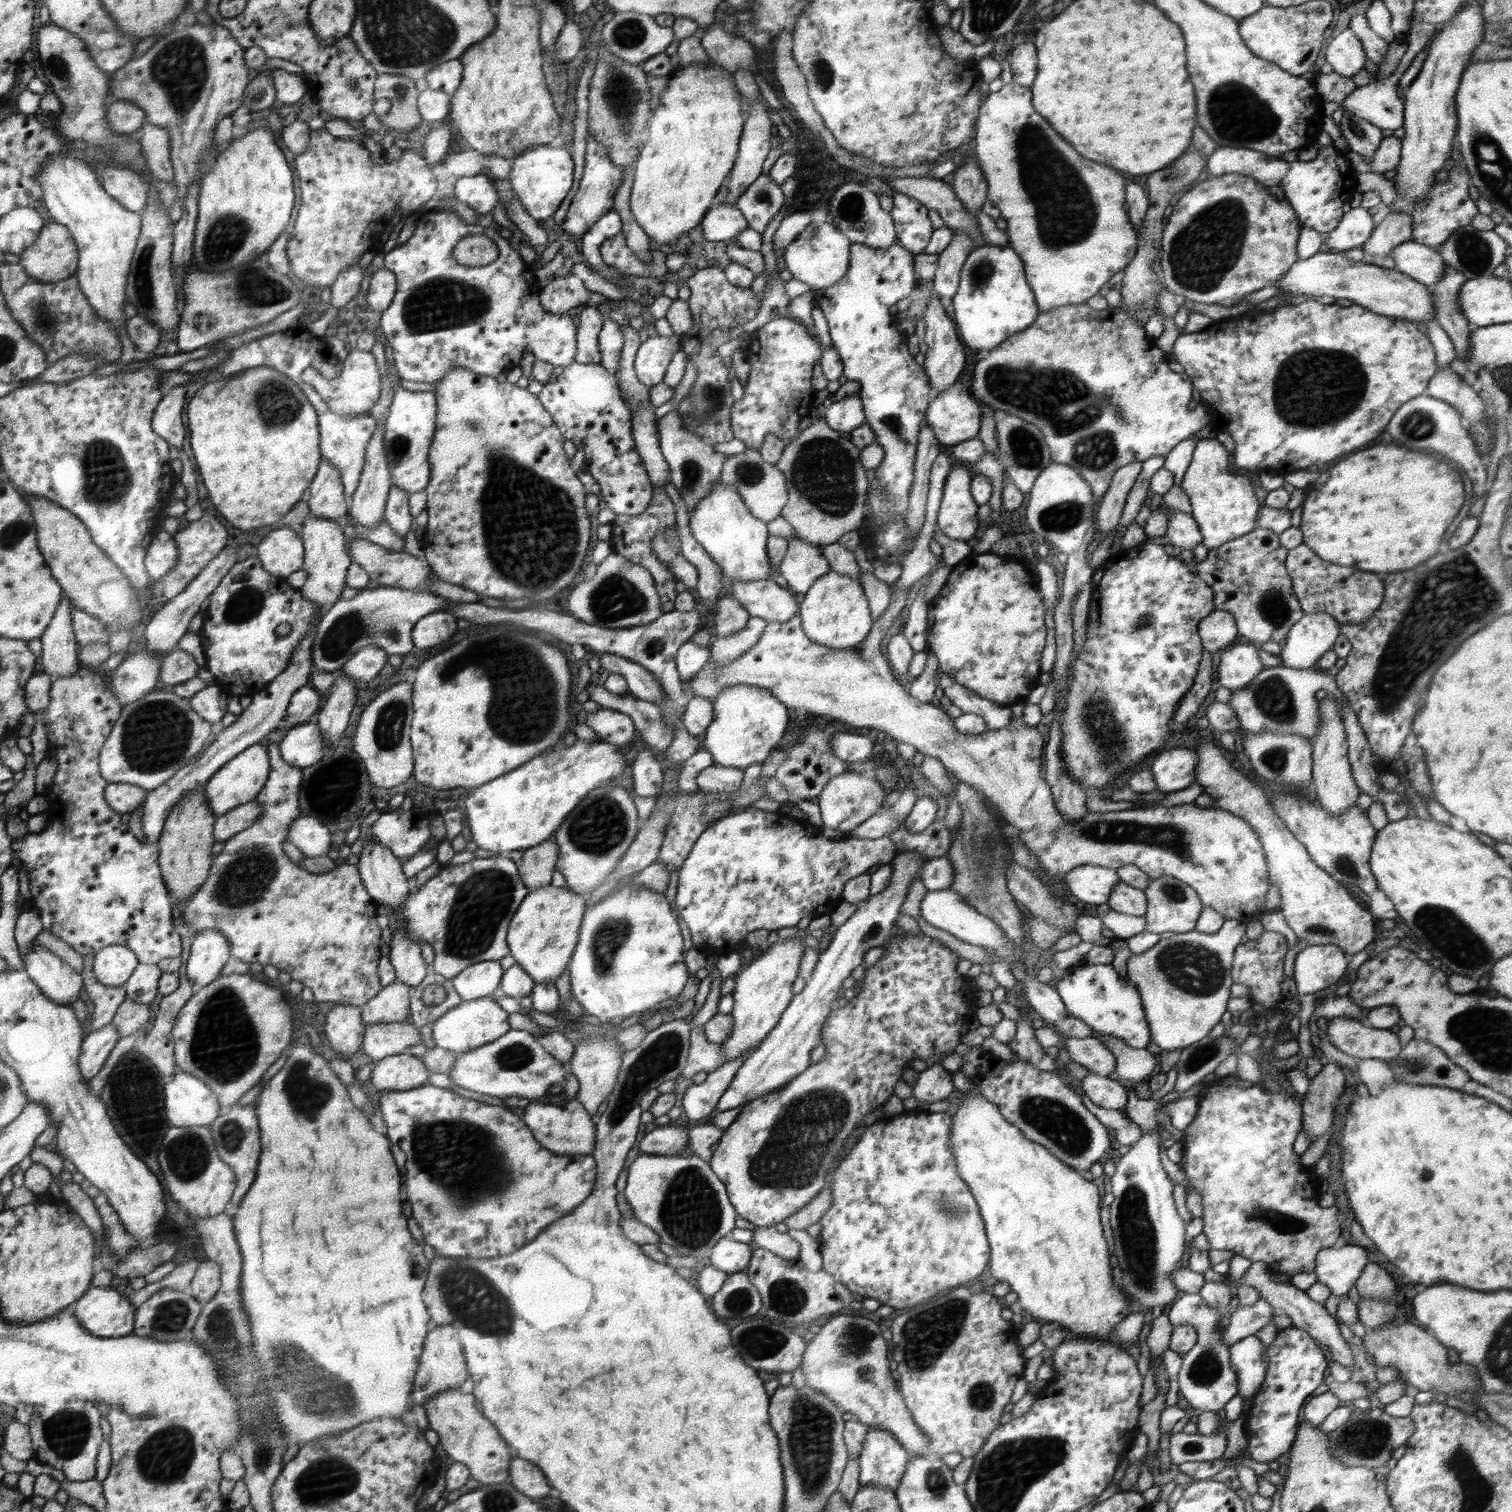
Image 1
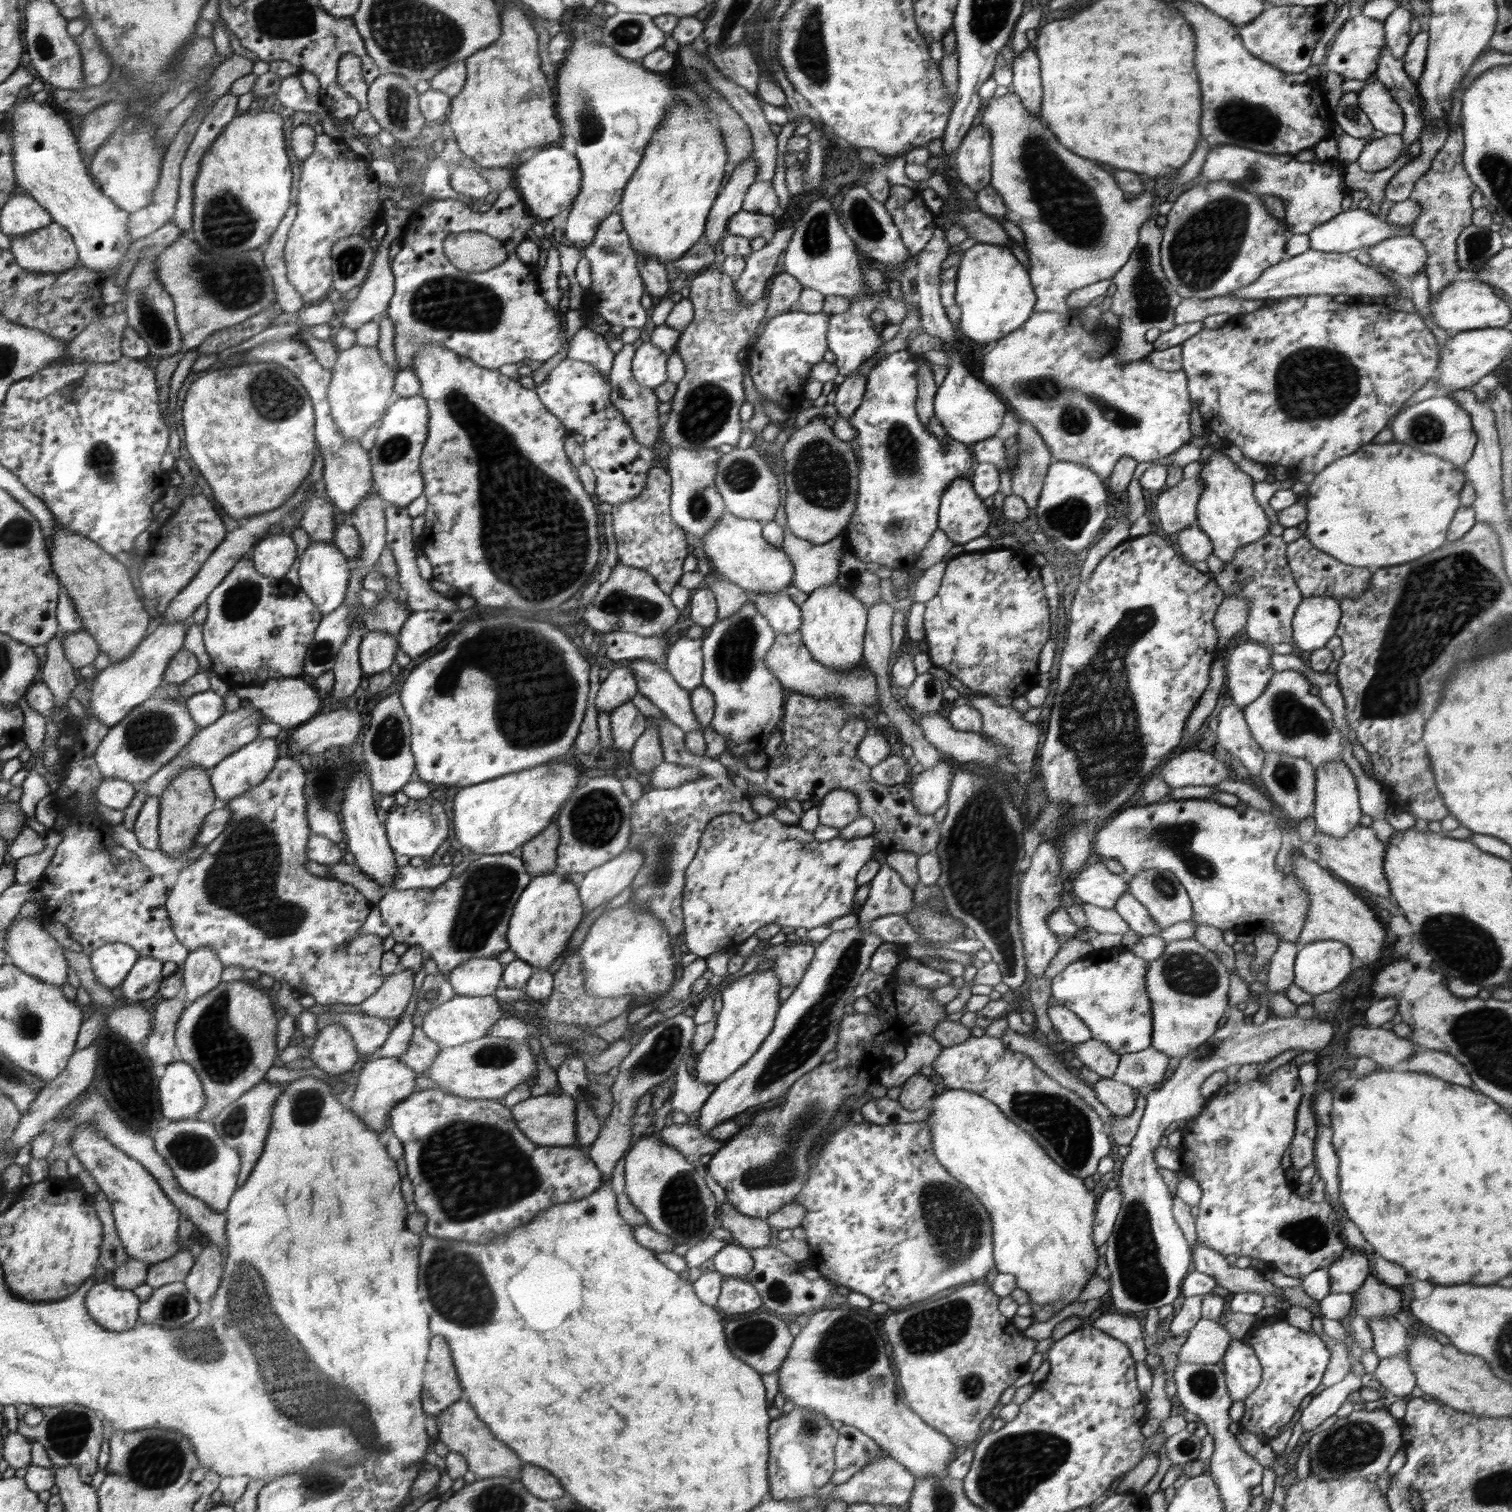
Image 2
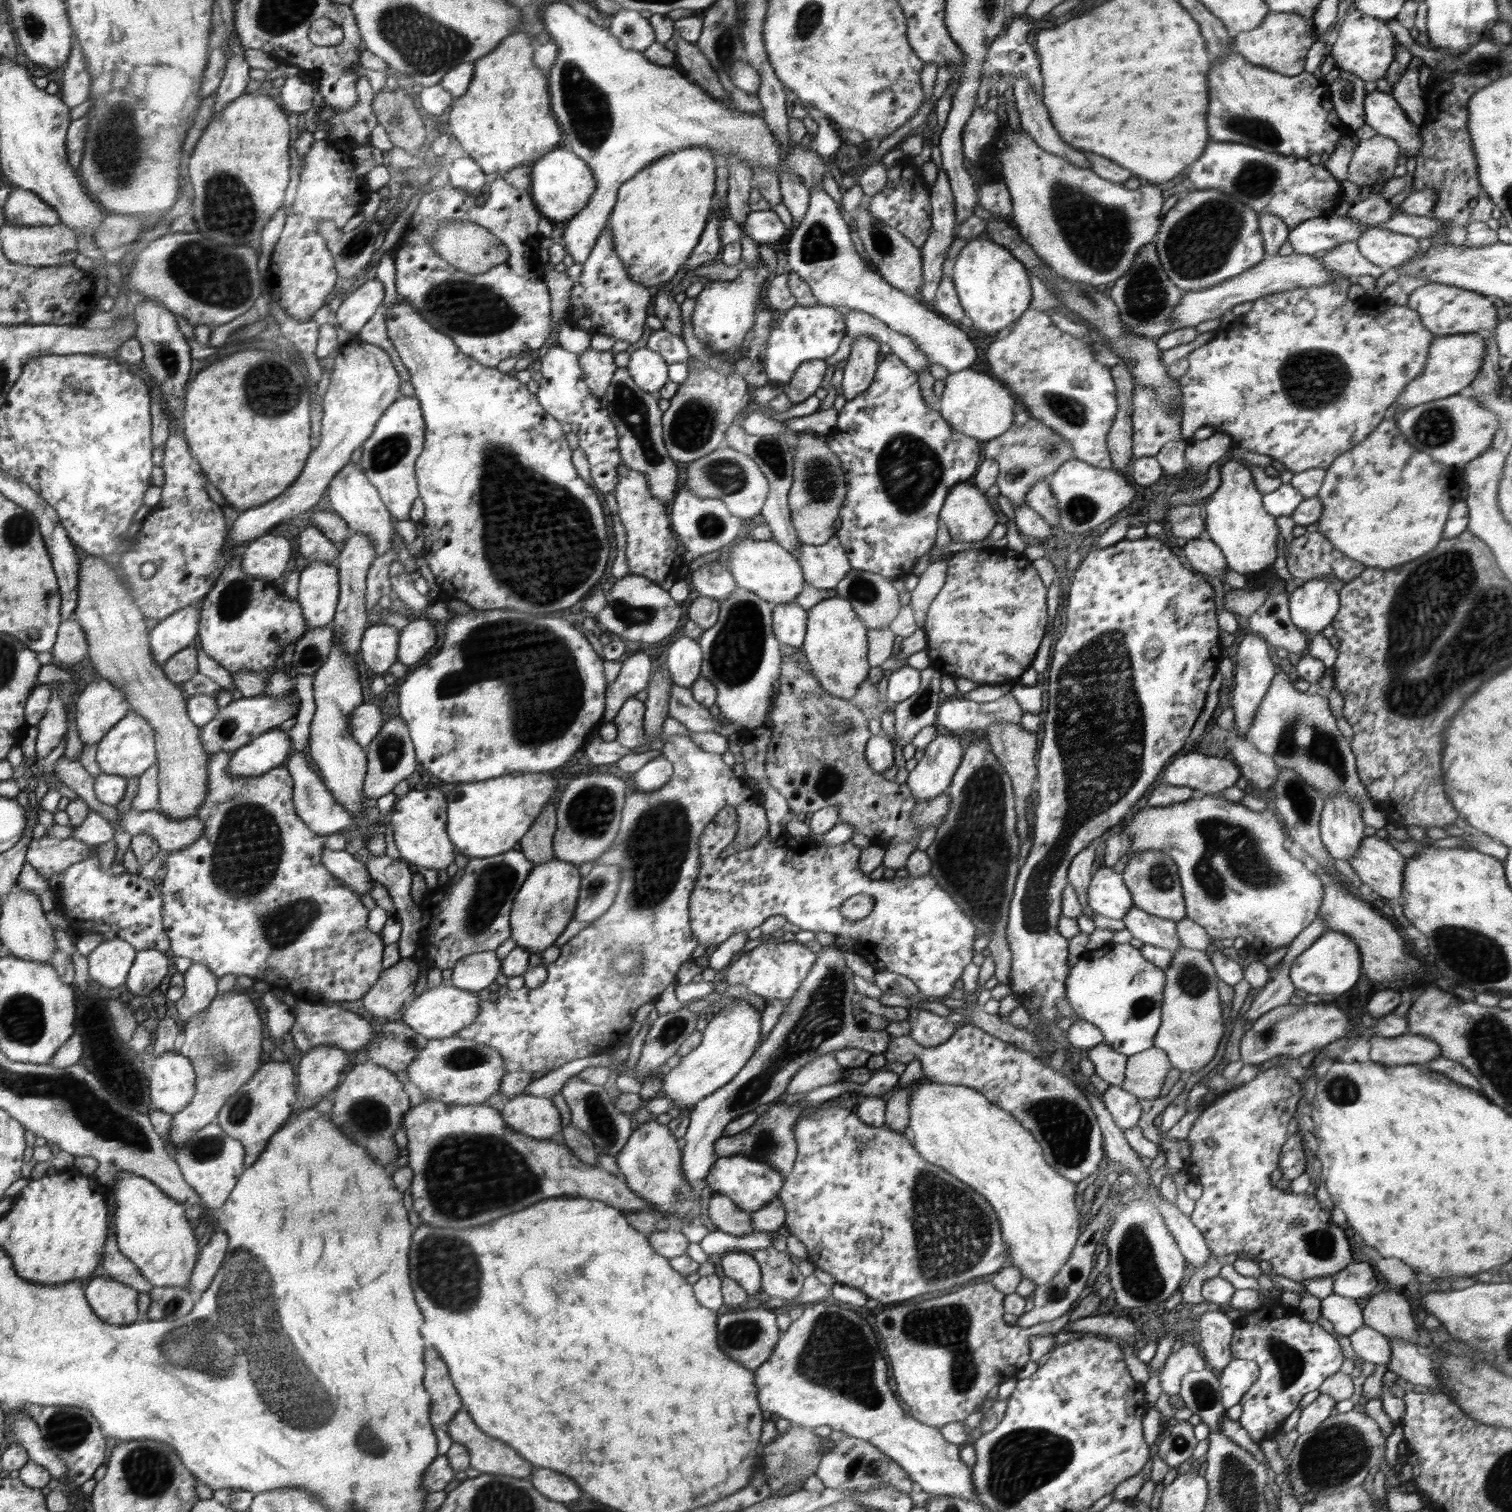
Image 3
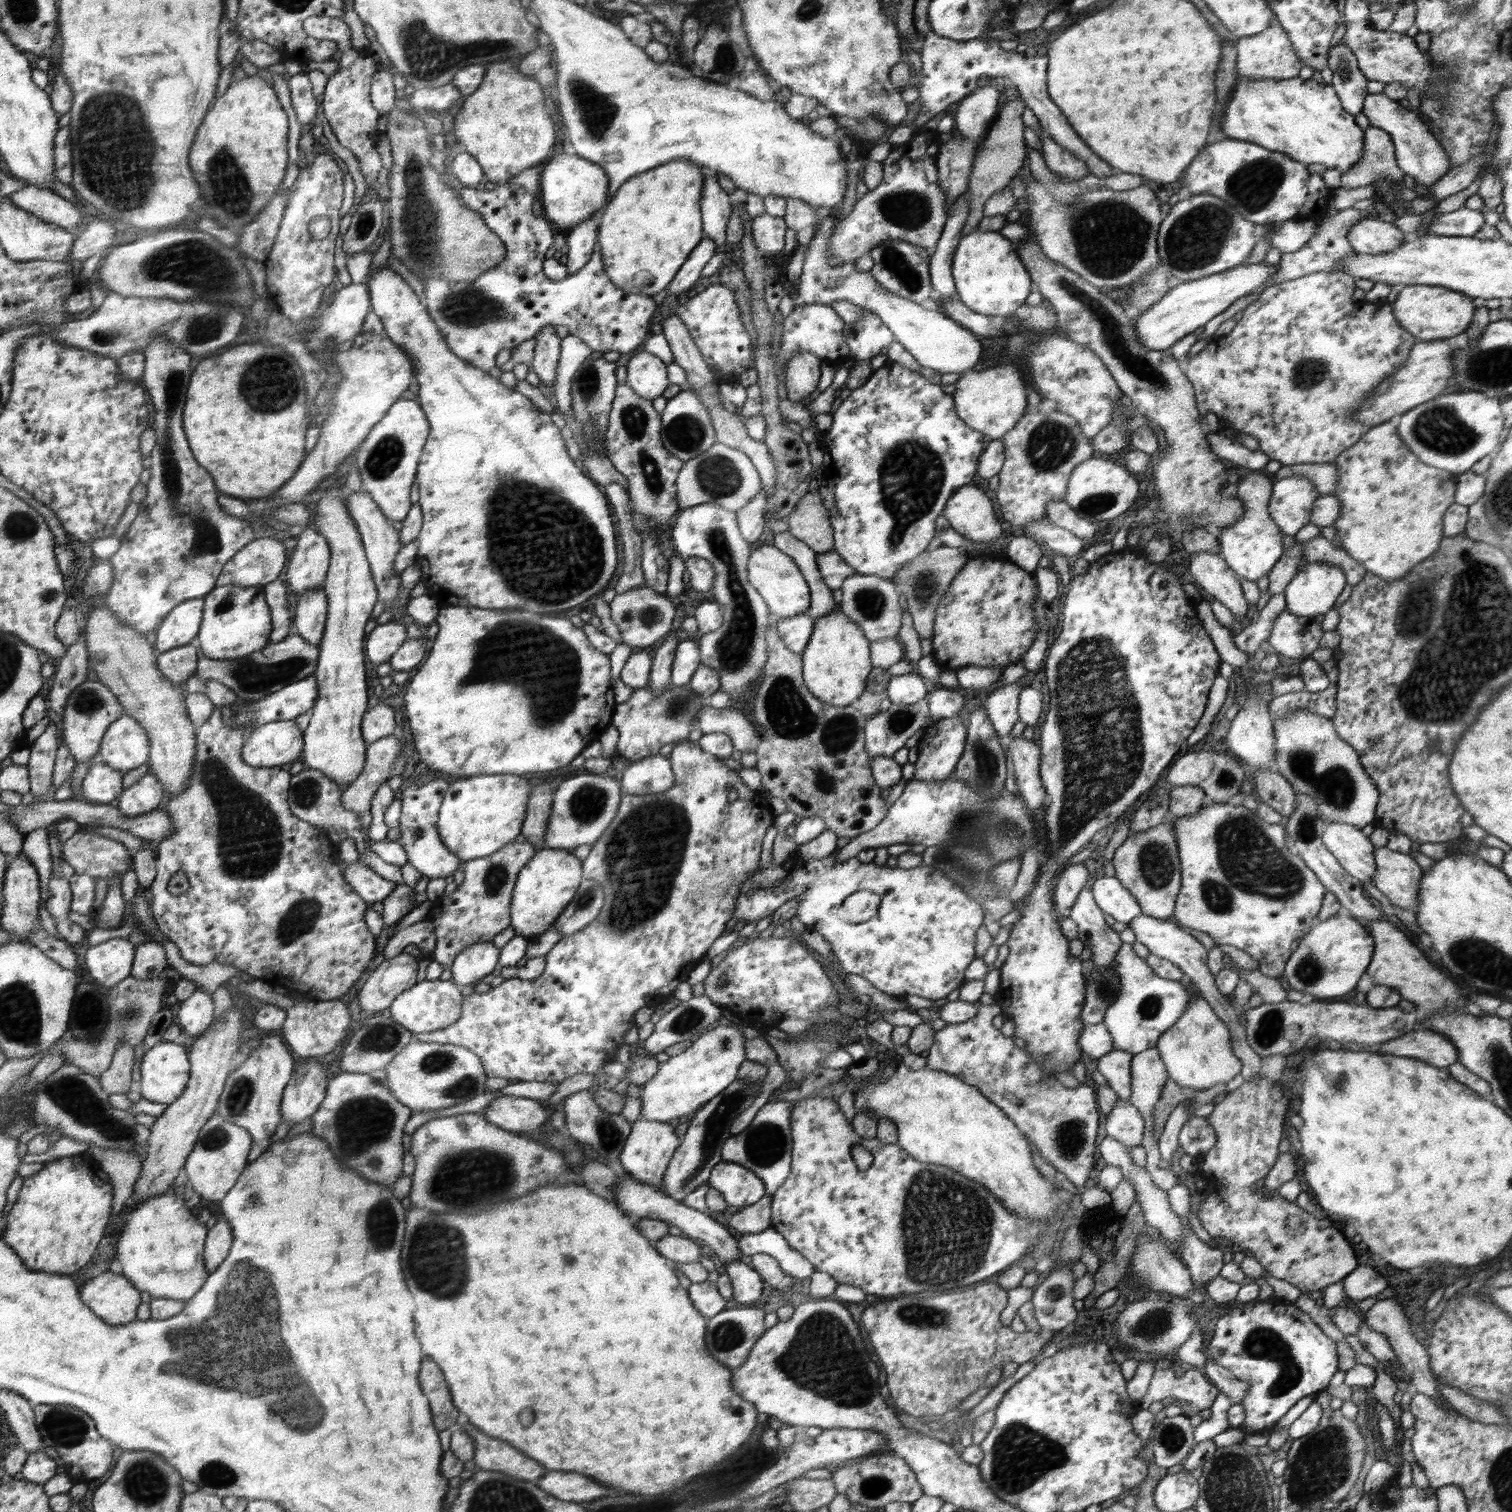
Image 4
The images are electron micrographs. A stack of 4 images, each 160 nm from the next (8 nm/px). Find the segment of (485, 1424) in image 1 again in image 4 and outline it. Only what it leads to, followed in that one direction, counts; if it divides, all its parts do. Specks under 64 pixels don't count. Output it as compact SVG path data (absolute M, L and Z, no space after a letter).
M464 1426L475 1442L474 1462L481 1470L494 1470L514 1475L524 1481L537 1482L546 1474L546 1468L506 1444L504 1440L482 1434L472 1426Z

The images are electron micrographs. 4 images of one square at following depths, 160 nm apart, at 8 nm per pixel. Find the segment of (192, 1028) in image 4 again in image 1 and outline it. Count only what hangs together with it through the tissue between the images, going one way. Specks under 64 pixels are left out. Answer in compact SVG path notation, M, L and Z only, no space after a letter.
M216 928L197 932L187 962L188 978L197 989L210 985L222 976L223 966L231 957L230 943L225 934Z

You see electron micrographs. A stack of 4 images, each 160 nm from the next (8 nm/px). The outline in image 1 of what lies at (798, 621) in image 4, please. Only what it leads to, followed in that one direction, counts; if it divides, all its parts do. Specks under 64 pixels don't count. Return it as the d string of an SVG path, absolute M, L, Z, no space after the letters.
M773 579L759 581L732 580L732 597L742 604L751 616L767 619L768 622L786 622L798 614L796 599L789 589L778 586Z

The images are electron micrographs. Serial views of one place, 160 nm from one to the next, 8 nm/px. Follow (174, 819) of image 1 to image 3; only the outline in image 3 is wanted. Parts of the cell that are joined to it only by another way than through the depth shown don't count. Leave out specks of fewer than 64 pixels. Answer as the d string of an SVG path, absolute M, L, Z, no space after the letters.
M83 553L82 572L80 572L80 598L77 616L88 635L90 643L90 658L96 671L101 677L108 677L116 687L123 690L131 705L130 712L144 715L155 730L155 749L158 751L156 766L158 771L159 802L156 810L168 818L194 817L203 806L210 788L208 765L210 758L205 752L201 730L191 721L187 714L188 698L175 682L166 676L163 668L156 664L152 656L151 644L148 644L148 628L144 622L143 611L128 594L126 586L122 584L118 572L106 560Z

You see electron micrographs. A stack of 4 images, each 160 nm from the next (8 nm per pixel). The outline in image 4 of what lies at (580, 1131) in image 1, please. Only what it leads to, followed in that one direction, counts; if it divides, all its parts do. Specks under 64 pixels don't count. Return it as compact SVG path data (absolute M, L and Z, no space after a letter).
M504 1095L494 1099L482 1114L487 1122L495 1123L504 1130L518 1133L541 1130L547 1122L547 1111L536 1099Z

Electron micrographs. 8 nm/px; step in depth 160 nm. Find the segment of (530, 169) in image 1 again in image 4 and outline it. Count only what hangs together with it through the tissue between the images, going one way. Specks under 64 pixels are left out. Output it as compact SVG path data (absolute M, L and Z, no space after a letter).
M570 149L550 159L541 172L540 197L546 218L558 227L574 227L610 202L611 180L599 163L579 157Z

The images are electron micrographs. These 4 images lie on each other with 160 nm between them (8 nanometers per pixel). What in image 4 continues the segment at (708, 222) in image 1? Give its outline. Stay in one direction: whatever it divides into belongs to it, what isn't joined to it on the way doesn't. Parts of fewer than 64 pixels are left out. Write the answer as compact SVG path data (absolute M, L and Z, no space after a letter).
M764 212L753 218L751 229L754 244L762 256L771 257L784 248L787 224L783 217Z

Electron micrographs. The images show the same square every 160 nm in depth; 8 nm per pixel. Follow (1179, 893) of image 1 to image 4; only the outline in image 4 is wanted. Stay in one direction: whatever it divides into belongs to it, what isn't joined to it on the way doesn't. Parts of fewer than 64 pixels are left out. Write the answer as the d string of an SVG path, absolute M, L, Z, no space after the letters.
M1168 819L1148 830L1130 832L1126 841L1115 850L1112 864L1116 870L1115 877L1136 897L1142 915L1168 919L1174 914L1175 902L1181 889L1181 862L1179 861L1173 821Z

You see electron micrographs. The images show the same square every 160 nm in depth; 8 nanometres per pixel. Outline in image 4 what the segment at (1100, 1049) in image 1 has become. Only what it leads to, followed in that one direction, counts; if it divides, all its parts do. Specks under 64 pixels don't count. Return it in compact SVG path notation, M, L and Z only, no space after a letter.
M1114 1049L1098 1059L1098 1072L1108 1081L1120 1099L1129 1100L1131 1095L1131 1060L1133 1055L1124 1050Z

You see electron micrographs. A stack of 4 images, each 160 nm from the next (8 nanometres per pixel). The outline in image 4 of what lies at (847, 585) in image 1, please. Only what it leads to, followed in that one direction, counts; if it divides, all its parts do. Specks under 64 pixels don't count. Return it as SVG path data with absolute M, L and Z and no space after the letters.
M839 608L814 619L814 632L803 650L803 680L808 690L832 706L848 706L860 698L872 671L867 635L859 623L849 619Z

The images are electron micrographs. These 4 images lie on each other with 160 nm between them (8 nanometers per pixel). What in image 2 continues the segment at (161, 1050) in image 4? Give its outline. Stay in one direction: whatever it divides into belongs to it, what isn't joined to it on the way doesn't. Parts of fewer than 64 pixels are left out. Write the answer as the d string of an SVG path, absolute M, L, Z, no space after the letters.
M176 1060L159 1078L159 1098L164 1119L194 1119L207 1102L202 1080L190 1063Z

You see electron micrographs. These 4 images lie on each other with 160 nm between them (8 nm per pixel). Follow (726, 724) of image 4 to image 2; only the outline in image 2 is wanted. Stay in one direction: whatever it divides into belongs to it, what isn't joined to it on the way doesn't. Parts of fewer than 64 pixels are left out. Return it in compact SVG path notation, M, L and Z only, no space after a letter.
M639 661L630 664L630 669L638 692L660 708L669 721L686 732L700 730L691 707L690 691L682 688L662 666L651 661Z

